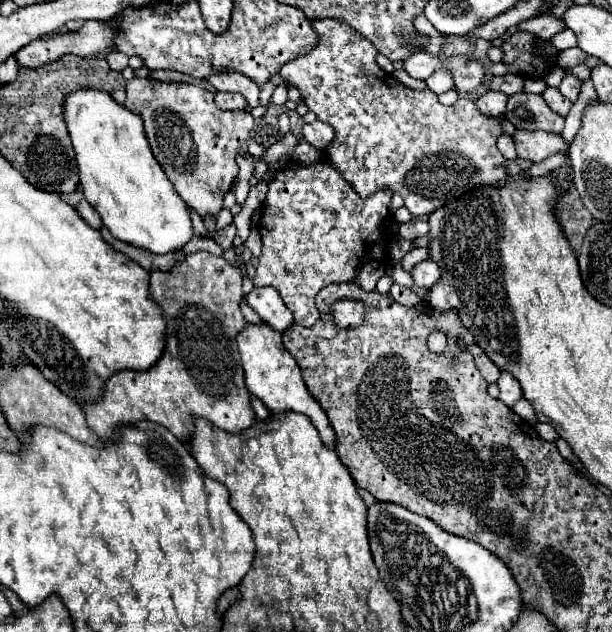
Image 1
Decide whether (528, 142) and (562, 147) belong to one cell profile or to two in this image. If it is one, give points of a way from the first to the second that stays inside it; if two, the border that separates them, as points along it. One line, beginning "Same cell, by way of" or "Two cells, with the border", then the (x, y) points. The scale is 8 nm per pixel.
Same cell, by way of (545, 142)

